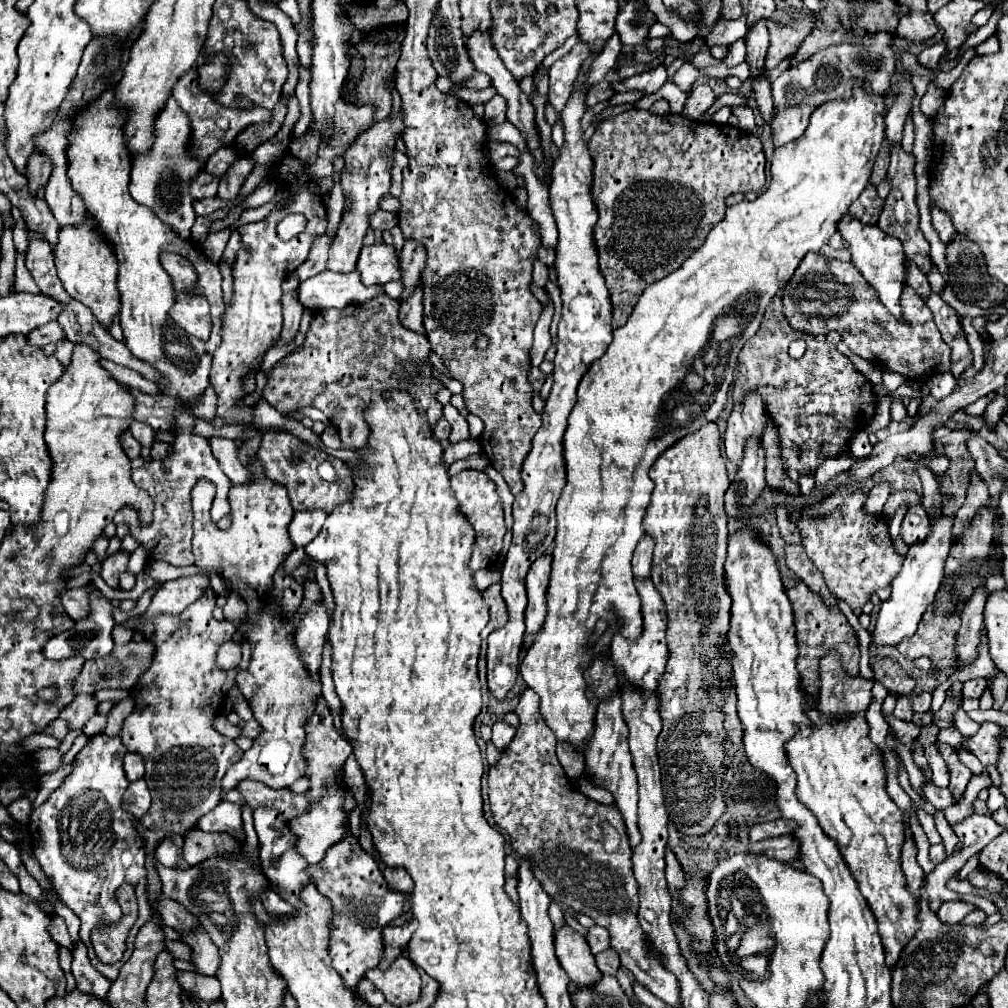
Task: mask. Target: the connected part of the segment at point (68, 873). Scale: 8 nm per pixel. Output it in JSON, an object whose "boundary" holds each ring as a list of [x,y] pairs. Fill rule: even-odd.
{"boundary":[[[96,734],[88,740],[88,744],[78,752],[74,762],[74,772],[64,780],[62,788],[58,788],[50,800],[42,806],[34,808],[30,822],[30,836],[34,856],[50,882],[50,890],[58,896],[62,904],[66,904],[82,922],[80,940],[88,948],[88,958],[92,966],[102,972],[108,980],[114,980],[132,954],[134,938],[138,930],[152,920],[152,908],[146,898],[148,890],[148,874],[146,874],[146,850],[144,840],[138,834],[138,820],[134,820],[128,812],[122,810],[122,794],[128,786],[122,758],[126,754],[124,744],[116,738],[108,738],[106,734]],[[122,884],[134,884],[140,914],[136,924],[132,926],[124,958],[116,964],[102,964],[94,948],[90,944],[92,928],[106,920],[118,922],[122,918],[122,910],[114,900],[114,892]]]}

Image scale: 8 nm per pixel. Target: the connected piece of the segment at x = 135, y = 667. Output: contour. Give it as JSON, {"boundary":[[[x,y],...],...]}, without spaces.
{"boundary":[[[146,640],[114,646],[108,656],[86,660],[74,684],[74,692],[98,692],[102,688],[130,690],[138,682],[138,676],[150,666],[152,654],[154,646]]]}

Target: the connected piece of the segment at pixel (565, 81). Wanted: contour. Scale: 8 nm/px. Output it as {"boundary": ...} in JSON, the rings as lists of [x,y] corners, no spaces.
{"boundary":[[[576,44],[566,56],[562,56],[550,66],[548,100],[558,114],[562,112],[566,100],[570,98],[574,80],[578,76],[578,68],[582,66],[582,60],[586,60],[586,56],[590,56],[586,52],[586,44]]]}

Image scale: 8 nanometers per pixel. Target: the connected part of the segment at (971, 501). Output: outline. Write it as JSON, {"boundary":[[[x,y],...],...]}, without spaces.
{"boundary":[[[972,472],[970,476],[970,486],[966,492],[966,502],[962,504],[962,508],[956,512],[956,520],[954,520],[954,536],[958,536],[958,532],[962,532],[962,528],[966,528],[966,524],[970,524],[970,516],[974,516],[974,512],[988,502],[988,492],[986,492],[986,484],[982,484],[982,480],[978,480],[978,474]]]}

